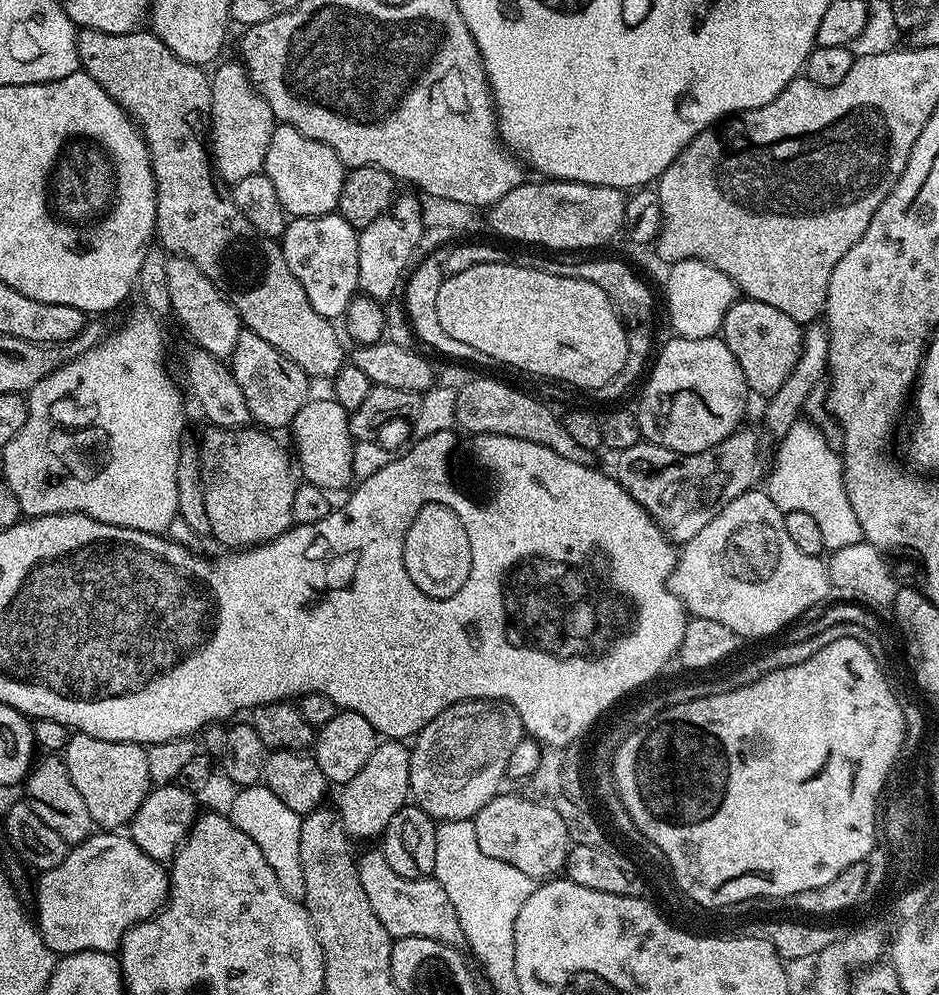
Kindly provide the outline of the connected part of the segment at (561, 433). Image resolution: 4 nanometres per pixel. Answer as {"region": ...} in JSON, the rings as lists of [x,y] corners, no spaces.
{"region":[[[480,376],[459,385],[456,394],[456,424],[471,434],[506,434],[506,438],[526,438],[526,442],[538,442],[538,446],[550,446],[554,454],[570,458],[570,462],[588,464],[590,452],[574,442],[566,430],[563,419],[555,416],[540,400],[535,400],[520,388],[511,388],[500,380],[487,380]]]}

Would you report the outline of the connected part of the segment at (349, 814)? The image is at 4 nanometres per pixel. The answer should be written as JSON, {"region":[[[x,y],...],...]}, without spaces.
{"region":[[[385,739],[377,743],[374,754],[350,782],[340,789],[338,811],[349,837],[356,840],[372,840],[383,837],[386,826],[400,808],[405,807],[410,796],[410,748],[399,740]]]}

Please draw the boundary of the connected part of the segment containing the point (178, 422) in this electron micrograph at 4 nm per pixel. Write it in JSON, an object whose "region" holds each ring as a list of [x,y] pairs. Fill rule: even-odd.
{"region":[[[147,311],[136,312],[113,336],[105,335],[100,343],[95,344],[88,352],[83,352],[78,358],[68,361],[66,364],[61,364],[59,368],[55,368],[50,375],[38,382],[38,386],[34,386],[31,392],[27,393],[26,403],[28,405],[28,417],[22,426],[22,430],[18,430],[18,434],[14,434],[14,438],[9,444],[3,445],[4,452],[4,476],[3,483],[8,485],[8,488],[14,494],[14,498],[18,498],[18,506],[21,513],[25,517],[35,518],[37,516],[49,516],[50,514],[62,514],[63,512],[81,512],[90,518],[94,518],[98,522],[106,522],[112,526],[126,526],[130,530],[142,530],[143,532],[155,532],[157,534],[167,533],[168,527],[178,516],[178,466],[180,465],[180,445],[184,432],[184,408],[180,405],[180,392],[172,385],[172,380],[168,377],[168,372],[164,369],[164,336],[160,333],[160,324],[155,315],[149,314]]]}

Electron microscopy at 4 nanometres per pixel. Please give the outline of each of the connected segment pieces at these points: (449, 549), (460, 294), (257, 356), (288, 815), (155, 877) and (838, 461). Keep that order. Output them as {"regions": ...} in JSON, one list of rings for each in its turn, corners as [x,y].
{"regions":[[[[424,508],[424,512],[420,512],[420,520],[416,520],[416,524],[412,524],[411,530],[406,530],[404,565],[406,574],[410,574],[414,586],[418,586],[418,590],[422,590],[422,594],[435,600],[445,600],[458,594],[458,590],[462,590],[462,586],[466,586],[466,578],[470,578],[470,566],[472,565],[470,538],[464,533],[464,527],[458,517],[452,516],[452,512],[447,512],[445,508]]],[[[519,262],[470,266],[470,270],[462,270],[462,274],[445,276],[438,290],[438,322],[442,330],[450,334],[450,338],[466,342],[466,346],[474,346],[474,350],[478,350],[481,357],[489,356],[500,364],[509,364],[512,368],[521,368],[522,371],[533,372],[536,376],[549,376],[552,380],[561,380],[562,383],[573,384],[576,388],[599,390],[602,386],[606,386],[606,382],[610,382],[619,374],[628,357],[628,331],[624,328],[624,322],[617,314],[616,307],[610,302],[606,290],[602,290],[602,286],[594,286],[594,282],[586,282],[582,278],[562,278],[558,274],[546,274],[546,270],[538,266],[527,268]]],[[[241,331],[230,357],[230,367],[242,390],[242,398],[246,398],[246,406],[253,421],[261,429],[287,429],[295,415],[310,399],[310,377],[297,364],[290,362],[286,354],[274,350],[274,346],[266,342],[266,338],[258,338],[258,334]]],[[[261,782],[239,789],[230,819],[234,826],[238,826],[238,830],[242,830],[242,834],[250,834],[250,838],[258,842],[258,850],[266,854],[266,862],[270,862],[270,867],[274,869],[282,890],[286,890],[286,894],[291,896],[303,897],[304,879],[302,878],[302,862],[298,854],[301,816],[294,814],[294,810],[286,806],[286,802],[279,800]]],[[[100,830],[95,834],[87,836],[81,844],[69,847],[66,858],[62,858],[62,862],[58,862],[58,866],[54,866],[50,870],[40,872],[40,885],[36,888],[36,916],[38,927],[40,929],[40,937],[44,939],[44,944],[51,952],[57,954],[67,954],[70,952],[111,952],[115,953],[120,947],[120,942],[124,936],[131,930],[135,924],[142,923],[155,916],[161,908],[164,907],[164,901],[168,898],[168,885],[170,883],[169,873],[166,871],[165,865],[159,860],[150,858],[142,850],[138,850],[138,846],[127,835],[121,834],[116,830]]],[[[800,418],[790,430],[779,437],[780,445],[776,448],[776,457],[771,457],[770,467],[766,472],[766,491],[770,502],[778,506],[780,512],[797,512],[807,514],[819,527],[822,542],[829,553],[842,550],[842,546],[854,546],[864,540],[862,526],[858,526],[858,517],[850,506],[850,498],[846,498],[844,485],[844,461],[841,453],[828,445],[828,440],[819,432],[817,425],[808,418]]]]}

